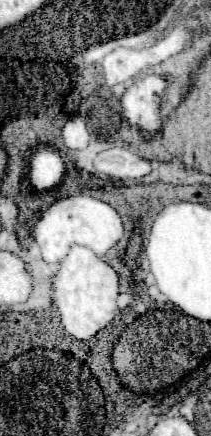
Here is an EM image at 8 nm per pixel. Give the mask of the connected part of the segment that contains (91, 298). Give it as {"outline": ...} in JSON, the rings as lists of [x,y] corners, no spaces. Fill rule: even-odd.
{"outline":[[[73,247],[65,257],[61,269],[57,271],[51,285],[51,303],[57,309],[63,329],[75,339],[91,339],[97,331],[107,327],[117,315],[117,295],[119,295],[119,275],[117,271],[95,255],[87,247]]]}

